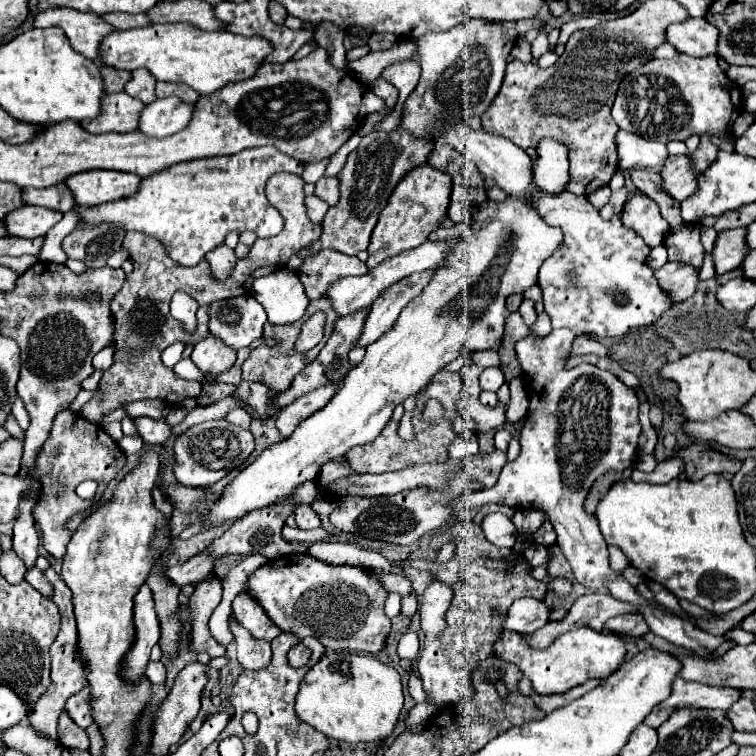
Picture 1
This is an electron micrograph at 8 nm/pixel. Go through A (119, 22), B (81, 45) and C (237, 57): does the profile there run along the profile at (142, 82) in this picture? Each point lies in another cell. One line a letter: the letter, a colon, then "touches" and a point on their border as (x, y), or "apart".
A: apart
B: apart
C: touches (147, 71)

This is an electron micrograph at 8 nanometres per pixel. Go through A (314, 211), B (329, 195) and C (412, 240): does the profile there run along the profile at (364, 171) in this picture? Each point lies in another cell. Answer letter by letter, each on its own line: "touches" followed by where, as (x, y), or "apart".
A: touches (325, 215)
B: touches (339, 191)
C: touches (389, 198)

